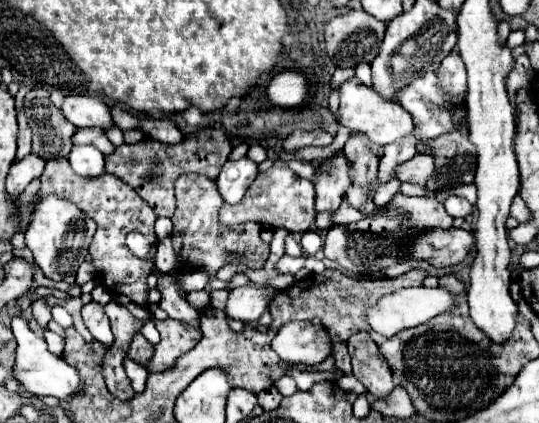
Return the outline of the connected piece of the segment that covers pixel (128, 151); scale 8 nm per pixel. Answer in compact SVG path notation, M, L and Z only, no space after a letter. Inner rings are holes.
M200 129L186 135L182 143L166 145L160 141L140 141L136 145L120 145L112 155L106 157L106 171L132 185L138 195L154 209L158 217L172 217L176 209L174 183L182 173L200 173L208 179L216 179L222 165L232 153L232 143L224 129Z

